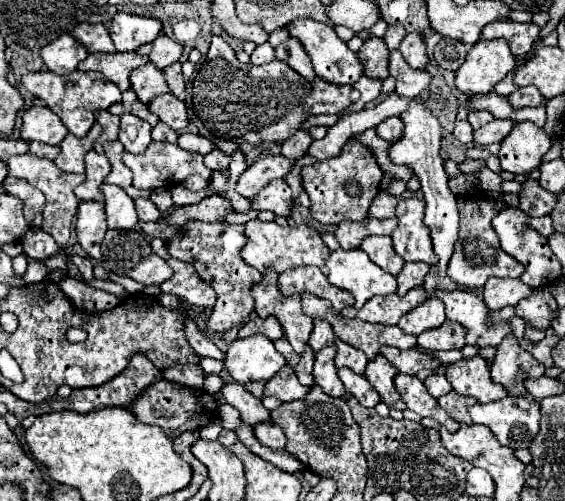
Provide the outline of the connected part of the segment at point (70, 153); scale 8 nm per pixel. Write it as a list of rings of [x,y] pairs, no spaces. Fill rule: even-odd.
[[[96,122],[84,138],[68,134],[60,144],[60,154],[56,156],[54,164],[64,172],[84,174],[84,156],[86,156],[88,150],[92,150],[100,132],[102,132],[102,126]]]

